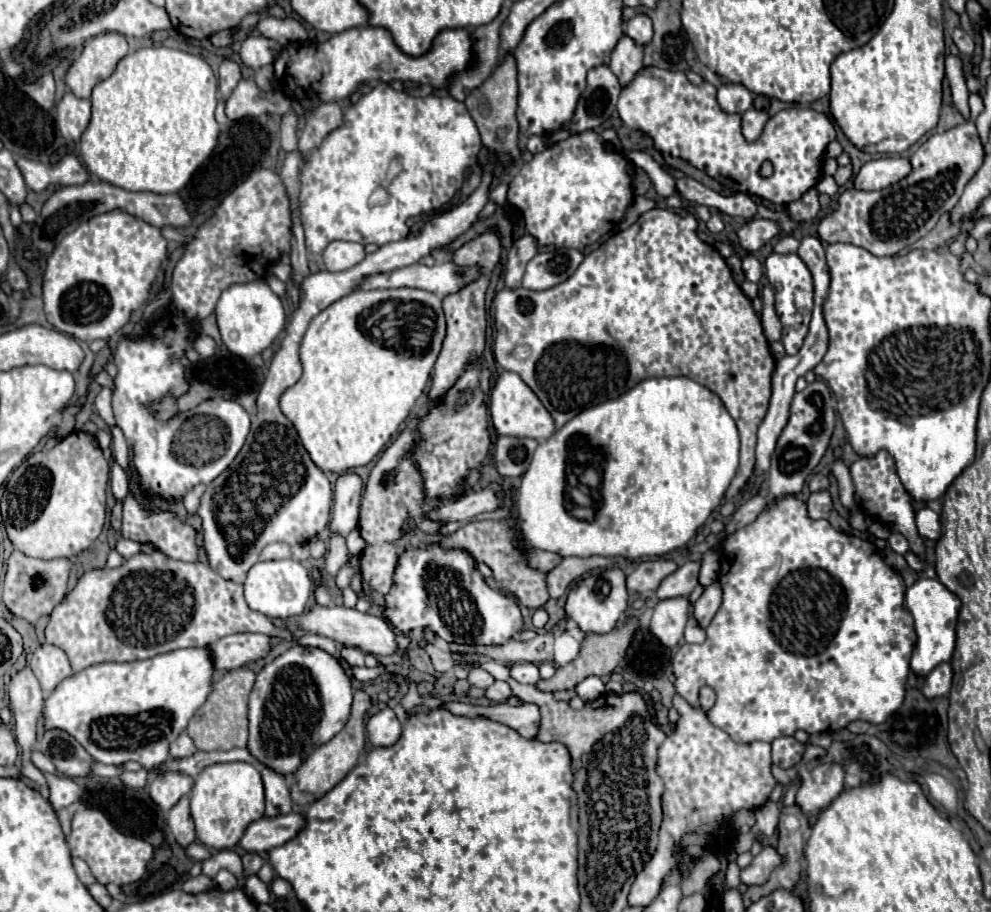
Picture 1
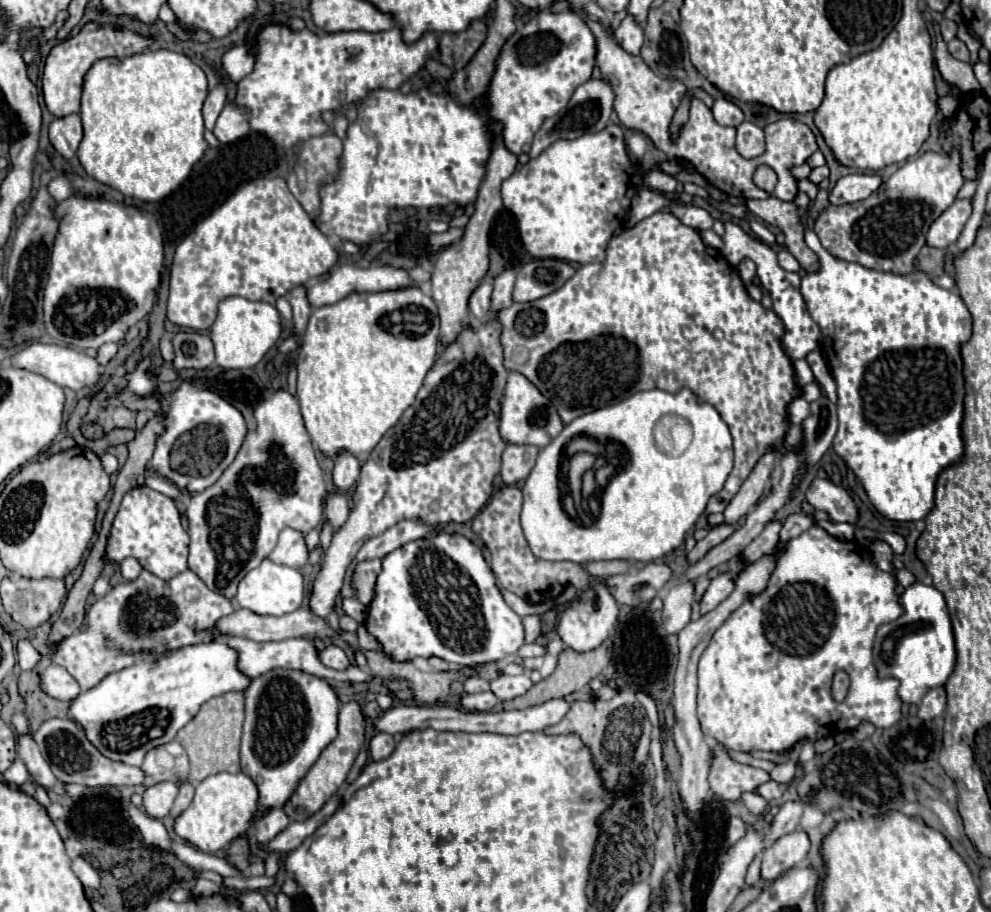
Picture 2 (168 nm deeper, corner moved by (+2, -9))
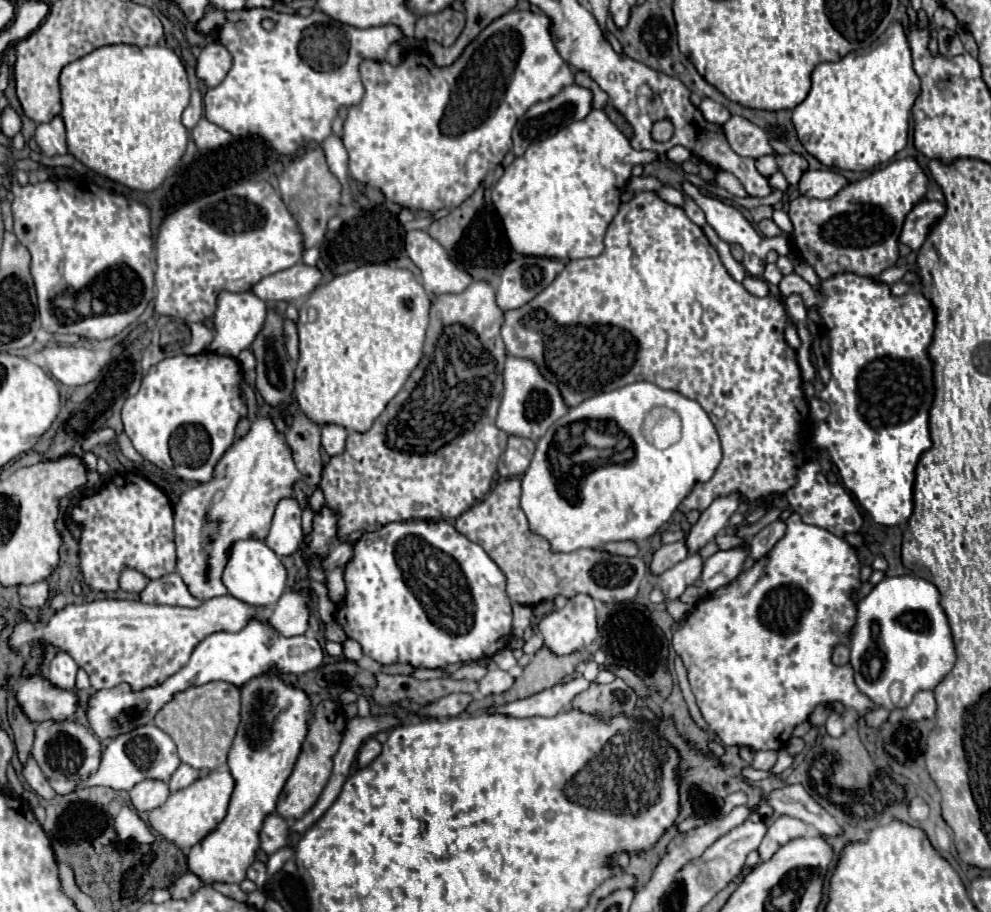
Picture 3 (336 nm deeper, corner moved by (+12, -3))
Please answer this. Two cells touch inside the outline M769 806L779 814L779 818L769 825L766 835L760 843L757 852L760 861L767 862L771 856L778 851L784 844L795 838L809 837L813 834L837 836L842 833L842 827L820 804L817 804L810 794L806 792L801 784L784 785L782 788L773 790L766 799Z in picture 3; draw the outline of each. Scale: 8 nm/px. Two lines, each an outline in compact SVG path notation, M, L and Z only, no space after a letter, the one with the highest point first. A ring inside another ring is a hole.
M801 784L784 785L773 790L766 799L779 815L791 816L805 822L814 834L837 836L842 827L820 804L817 804Z
M780 815L769 825L768 831L757 849L760 861L770 860L771 856L774 856L774 853L790 840L809 837L812 834L812 828L805 822L791 818L791 816Z

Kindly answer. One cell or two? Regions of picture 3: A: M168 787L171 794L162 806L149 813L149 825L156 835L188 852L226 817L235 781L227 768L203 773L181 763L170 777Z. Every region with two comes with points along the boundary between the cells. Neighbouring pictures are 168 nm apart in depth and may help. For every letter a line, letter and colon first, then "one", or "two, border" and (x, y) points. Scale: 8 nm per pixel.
A: two, border (203, 773), (185, 787), (170, 792)

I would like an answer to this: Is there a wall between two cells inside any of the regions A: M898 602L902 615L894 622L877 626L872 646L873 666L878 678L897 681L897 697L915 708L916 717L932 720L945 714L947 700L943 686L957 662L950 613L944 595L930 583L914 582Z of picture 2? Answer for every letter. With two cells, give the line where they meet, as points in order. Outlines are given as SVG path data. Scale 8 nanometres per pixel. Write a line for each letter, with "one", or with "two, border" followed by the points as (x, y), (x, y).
A: two, border (942, 686), (932, 687), (921, 698), (916, 708)

